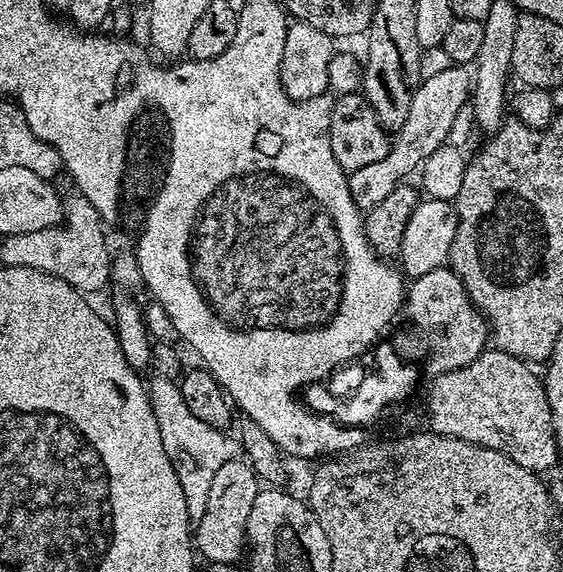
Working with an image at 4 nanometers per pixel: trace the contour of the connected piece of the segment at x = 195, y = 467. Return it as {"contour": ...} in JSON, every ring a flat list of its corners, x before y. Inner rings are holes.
{"contour":[[153,374,147,380,148,400,154,409,154,421,158,421,158,429,162,433,162,449,166,449,166,457,170,457,170,465,174,465,174,473,178,473,178,485,182,485,182,494,186,496,186,513,189,523,195,525,202,521,202,513,206,513,206,504,210,498,210,481,214,481,214,473,228,459,239,459,242,448,235,438,228,436,227,430,219,431,206,421,194,417,180,392,177,380,167,379]]}

